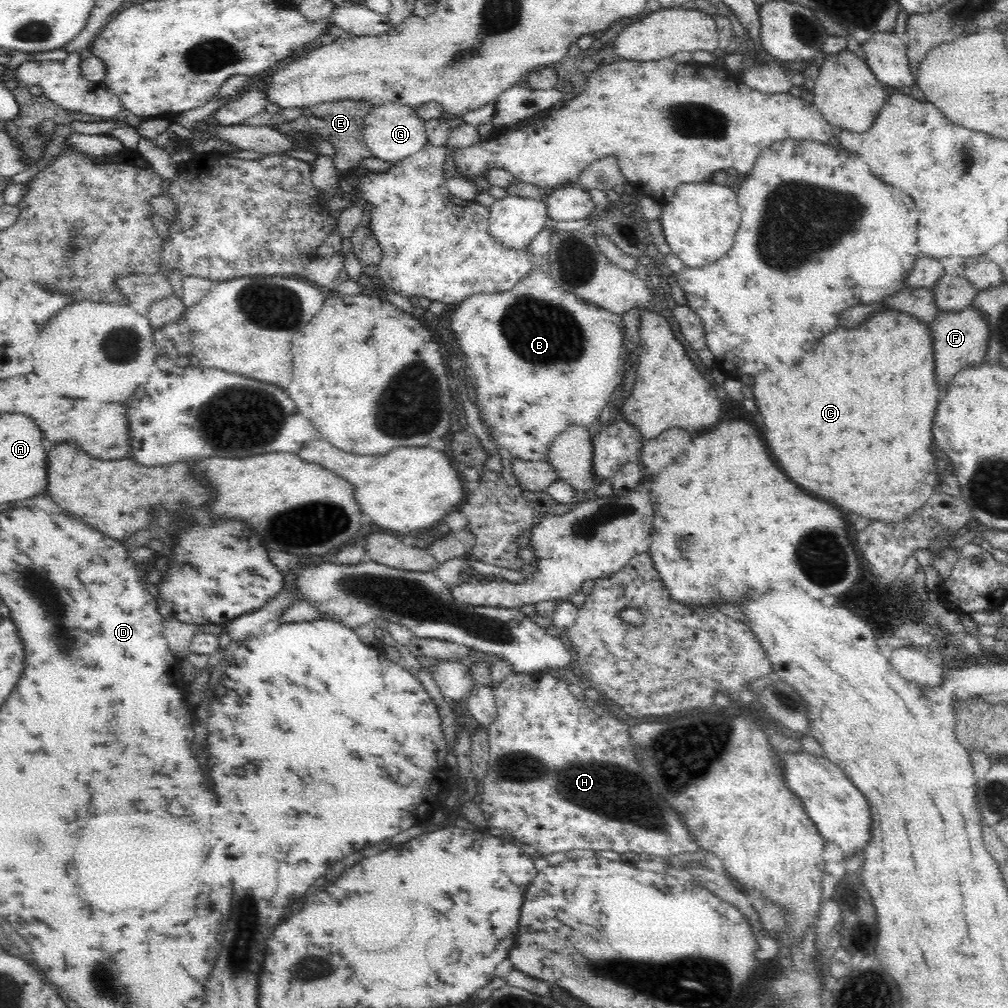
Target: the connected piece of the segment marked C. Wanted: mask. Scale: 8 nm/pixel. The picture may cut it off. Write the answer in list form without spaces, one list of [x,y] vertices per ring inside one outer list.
[[[886,310],[882,314],[872,316],[868,322],[864,322],[858,328],[852,328],[852,330],[836,328],[826,338],[822,338],[822,342],[818,342],[818,346],[814,346],[814,350],[810,350],[798,366],[792,366],[792,368],[780,366],[778,370],[768,370],[764,374],[758,374],[754,378],[752,390],[754,390],[754,400],[758,404],[758,412],[764,418],[764,438],[766,438],[766,444],[768,444],[772,456],[776,458],[780,468],[786,472],[786,476],[792,482],[800,484],[806,492],[812,492],[824,500],[830,500],[832,504],[836,504],[842,510],[856,512],[856,514],[870,518],[870,520],[900,522],[906,520],[910,514],[914,514],[918,508],[922,508],[939,485],[939,480],[936,480],[939,474],[930,446],[932,446],[932,422],[934,422],[936,406],[938,406],[943,392],[936,380],[933,343],[931,326],[913,318],[910,314]]]

